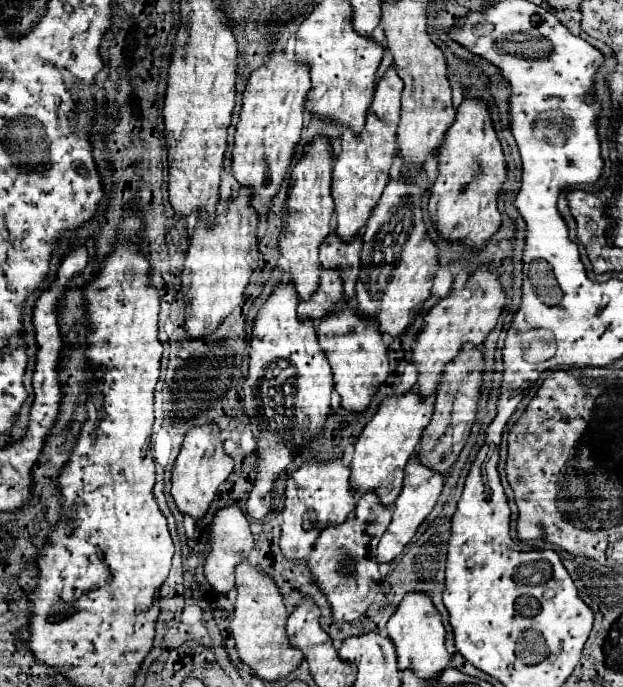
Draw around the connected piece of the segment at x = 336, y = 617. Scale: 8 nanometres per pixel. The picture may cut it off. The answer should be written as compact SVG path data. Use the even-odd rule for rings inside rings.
M366 493L358 499L356 509L342 525L326 527L316 539L314 549L308 555L308 569L312 573L312 581L320 587L330 603L332 621L356 621L378 595L382 577L378 573L376 545L384 535L390 519L392 511L378 503L378 495Z

